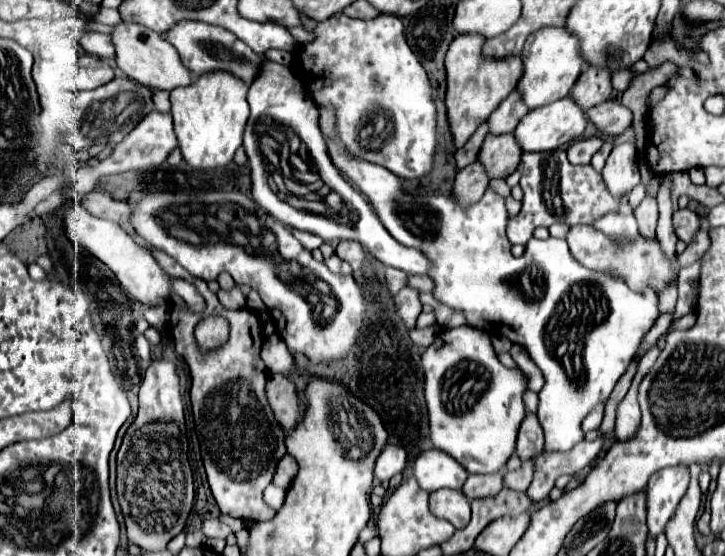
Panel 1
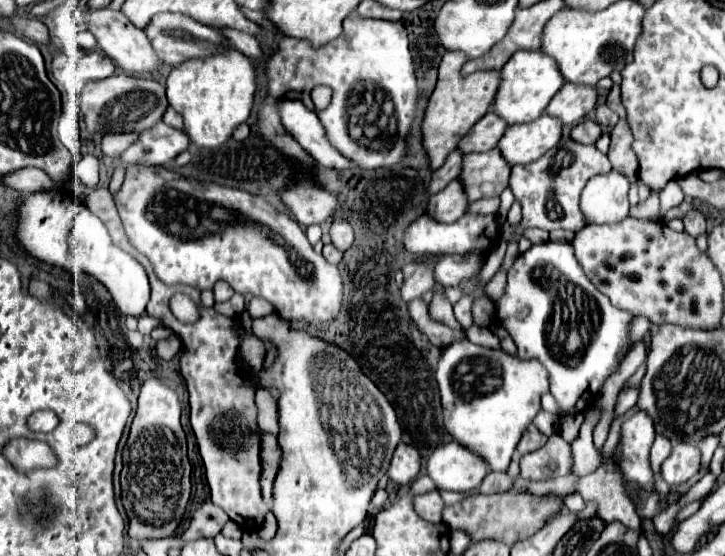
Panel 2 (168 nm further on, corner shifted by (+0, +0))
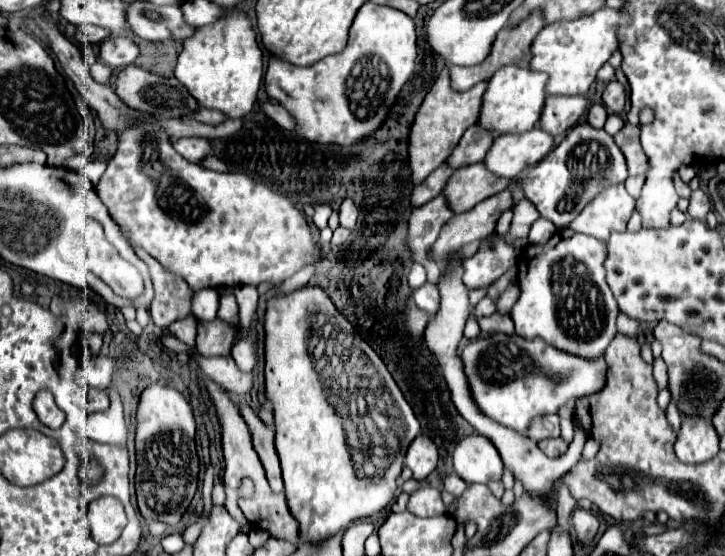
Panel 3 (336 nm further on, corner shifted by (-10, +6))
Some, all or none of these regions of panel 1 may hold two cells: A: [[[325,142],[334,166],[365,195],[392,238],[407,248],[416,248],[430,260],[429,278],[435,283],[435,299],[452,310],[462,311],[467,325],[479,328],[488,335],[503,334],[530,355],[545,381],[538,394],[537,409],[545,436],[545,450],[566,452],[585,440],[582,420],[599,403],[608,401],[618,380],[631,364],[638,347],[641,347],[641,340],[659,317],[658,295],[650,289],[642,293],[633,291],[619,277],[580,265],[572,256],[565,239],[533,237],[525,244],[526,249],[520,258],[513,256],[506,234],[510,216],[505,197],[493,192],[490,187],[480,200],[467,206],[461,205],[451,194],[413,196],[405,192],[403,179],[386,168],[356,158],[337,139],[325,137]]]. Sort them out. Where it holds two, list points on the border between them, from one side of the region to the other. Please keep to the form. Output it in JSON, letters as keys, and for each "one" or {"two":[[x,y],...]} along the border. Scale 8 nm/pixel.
{"A":"one"}

